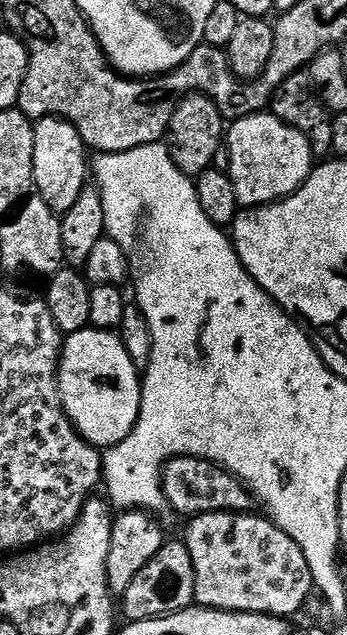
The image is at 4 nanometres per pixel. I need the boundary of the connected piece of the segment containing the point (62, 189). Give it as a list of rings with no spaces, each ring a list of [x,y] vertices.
[[[44,117],[35,122],[34,175],[33,186],[37,194],[56,213],[61,215],[72,209],[78,196],[88,183],[86,175],[90,167],[86,165],[86,146],[78,131],[69,121],[60,117]]]

